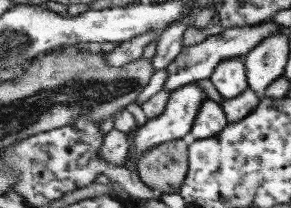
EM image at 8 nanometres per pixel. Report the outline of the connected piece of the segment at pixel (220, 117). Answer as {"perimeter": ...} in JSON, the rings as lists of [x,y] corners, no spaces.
{"perimeter":[[[208,99],[200,108],[200,114],[198,114],[198,119],[191,133],[196,140],[214,138],[222,134],[230,123],[223,103]]]}

